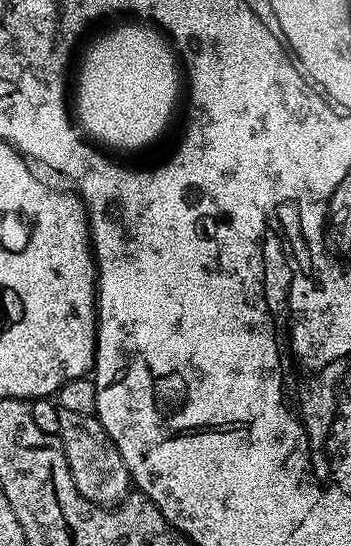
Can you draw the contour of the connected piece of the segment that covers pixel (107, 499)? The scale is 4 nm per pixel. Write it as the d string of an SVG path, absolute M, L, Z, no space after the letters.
M64 407L59 408L59 416L61 429L58 438L63 441L63 450L67 453L67 464L71 470L73 485L77 485L77 493L105 508L123 502L133 487L131 475L127 472L117 445L109 437L109 433L105 433L101 421L94 415L73 413Z

